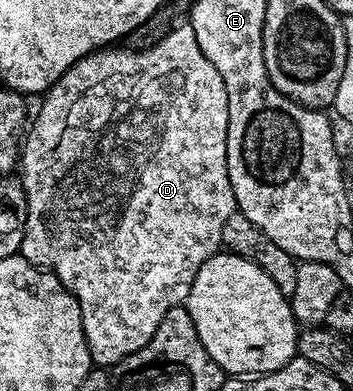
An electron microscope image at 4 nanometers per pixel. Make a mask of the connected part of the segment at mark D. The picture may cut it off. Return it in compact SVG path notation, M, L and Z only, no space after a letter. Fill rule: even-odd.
M184 23L175 29L169 28L163 36L156 38L151 43L145 44L145 49L116 49L120 47L108 47L103 51L89 53L87 57L83 57L78 62L79 68L88 69L89 77L85 79L84 86L80 89L80 94L75 97L72 94L72 76L71 72L63 73L60 78L52 84L52 88L43 94L44 102L40 105L40 110L36 113L36 118L31 118L30 128L27 130L26 136L22 141L22 152L18 157L18 165L24 174L22 180L24 190L26 191L26 203L28 204L28 215L24 218L24 238L20 244L19 256L24 257L32 265L39 265L42 269L47 269L55 277L61 281L68 290L76 296L76 302L80 308L82 315L82 327L86 335L86 343L88 350L92 356L93 362L100 367L111 367L117 365L123 357L128 357L134 351L138 351L142 347L146 347L146 343L154 335L154 331L158 327L158 323L162 319L162 315L166 315L166 311L170 311L176 305L184 305L188 299L188 292L194 283L194 279L198 275L198 271L202 267L202 263L206 263L214 254L221 252L222 246L222 226L225 225L226 219L230 219L230 215L237 212L236 200L234 199L234 187L230 187L230 175L226 167L226 135L228 134L228 100L226 99L226 87L222 83L222 75L218 75L218 70L214 67L214 63L210 63L210 59L206 59L206 55L202 55L202 47L198 47L198 39L194 39L194 31L191 24Z

